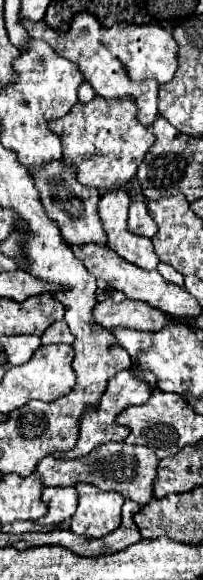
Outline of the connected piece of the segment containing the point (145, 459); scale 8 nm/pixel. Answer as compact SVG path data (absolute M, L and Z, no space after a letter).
M108 442L92 450L90 454L76 460L56 460L52 456L42 458L36 466L36 472L42 474L44 486L74 486L86 482L98 486L100 490L120 492L124 498L130 498L138 504L148 504L154 498L154 482L158 476L158 458L154 450L146 446L132 446L126 442Z

